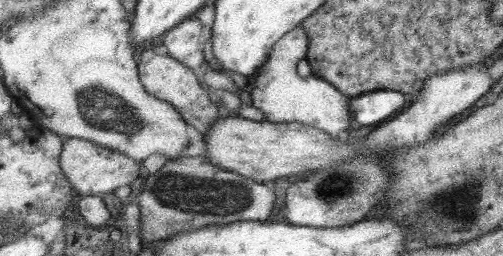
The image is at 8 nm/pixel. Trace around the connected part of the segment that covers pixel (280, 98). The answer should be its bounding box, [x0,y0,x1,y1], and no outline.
[250,27,352,138]

